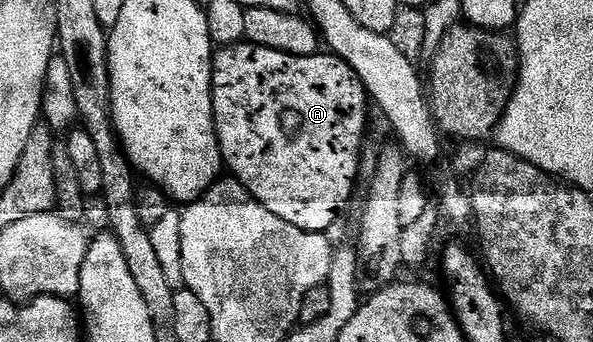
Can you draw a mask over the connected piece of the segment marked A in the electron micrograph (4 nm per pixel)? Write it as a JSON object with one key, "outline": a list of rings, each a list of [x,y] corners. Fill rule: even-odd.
{"outline":[[[239,43],[219,48],[212,57],[210,87],[214,90],[214,130],[218,133],[218,146],[222,149],[222,159],[227,170],[231,169],[233,180],[239,181],[252,196],[257,199],[272,215],[300,227],[304,231],[326,233],[334,225],[338,212],[346,205],[346,200],[354,193],[354,180],[358,177],[358,168],[362,165],[362,140],[366,137],[366,105],[368,94],[362,81],[348,67],[329,51],[319,51],[312,57],[297,57],[284,51],[272,51],[249,43]]]}

